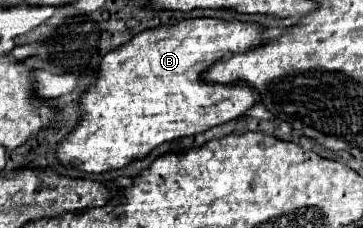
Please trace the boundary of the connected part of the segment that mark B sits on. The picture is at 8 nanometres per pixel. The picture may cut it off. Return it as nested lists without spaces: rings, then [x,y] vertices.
[[[188,18],[172,26],[158,26],[140,32],[130,42],[108,52],[102,58],[98,80],[84,92],[80,100],[84,110],[82,120],[78,128],[62,140],[58,148],[58,160],[62,164],[72,164],[84,172],[106,172],[122,168],[134,158],[144,158],[150,150],[164,142],[206,132],[218,124],[244,116],[258,100],[256,90],[248,86],[248,82],[240,80],[236,84],[226,86],[206,82],[202,76],[208,68],[212,68],[226,56],[252,50],[264,42],[264,28],[260,24],[220,18]]]

